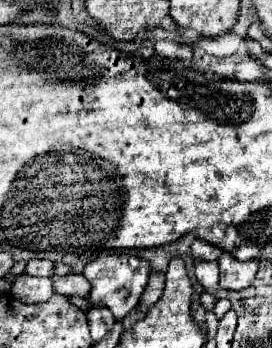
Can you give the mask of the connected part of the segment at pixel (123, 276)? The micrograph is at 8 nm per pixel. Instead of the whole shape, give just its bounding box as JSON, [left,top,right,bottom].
[84,256,150,320]

